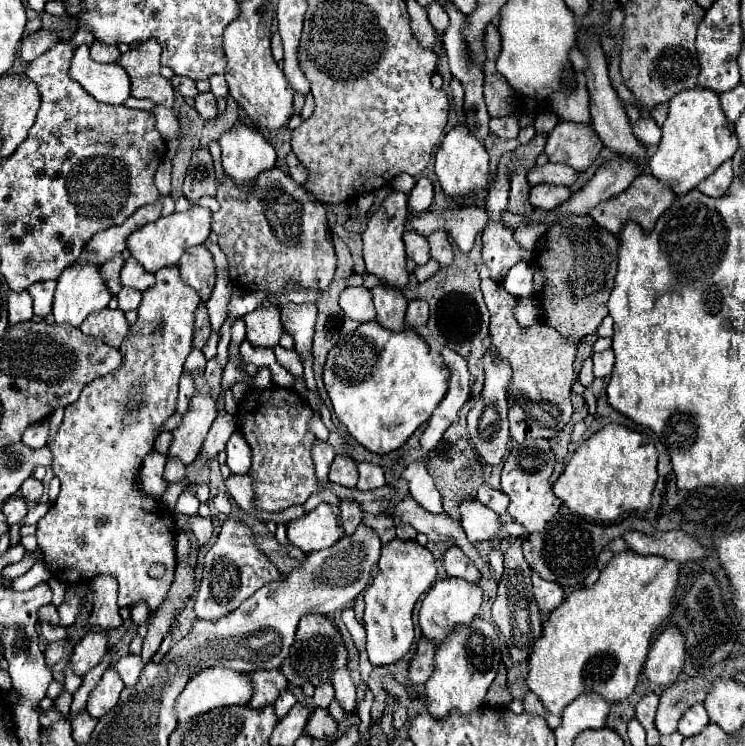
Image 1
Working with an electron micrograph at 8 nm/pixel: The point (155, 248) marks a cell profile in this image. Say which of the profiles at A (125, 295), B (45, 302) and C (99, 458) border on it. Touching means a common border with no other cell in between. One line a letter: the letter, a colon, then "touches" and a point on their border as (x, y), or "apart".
A: apart
B: apart
C: touches (165, 266)

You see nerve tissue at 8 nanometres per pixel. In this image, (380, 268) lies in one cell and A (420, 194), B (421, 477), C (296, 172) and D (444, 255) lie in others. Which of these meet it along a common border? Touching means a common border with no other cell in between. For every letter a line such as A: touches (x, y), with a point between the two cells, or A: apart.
A: touches (407, 203)
B: apart
C: apart
D: apart

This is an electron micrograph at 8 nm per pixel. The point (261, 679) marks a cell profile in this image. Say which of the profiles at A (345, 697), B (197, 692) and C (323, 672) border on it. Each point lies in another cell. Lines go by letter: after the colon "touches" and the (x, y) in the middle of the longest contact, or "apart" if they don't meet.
A: apart
B: touches (253, 688)
C: touches (284, 676)

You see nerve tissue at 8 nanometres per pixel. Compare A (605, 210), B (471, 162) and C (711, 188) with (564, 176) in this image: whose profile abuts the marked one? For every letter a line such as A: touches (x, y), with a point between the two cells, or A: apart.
A: apart
B: apart
C: apart

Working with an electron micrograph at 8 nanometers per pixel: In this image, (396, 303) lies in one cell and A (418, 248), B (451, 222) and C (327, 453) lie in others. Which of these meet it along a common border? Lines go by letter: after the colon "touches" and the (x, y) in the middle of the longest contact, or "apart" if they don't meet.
A: apart
B: apart
C: apart

